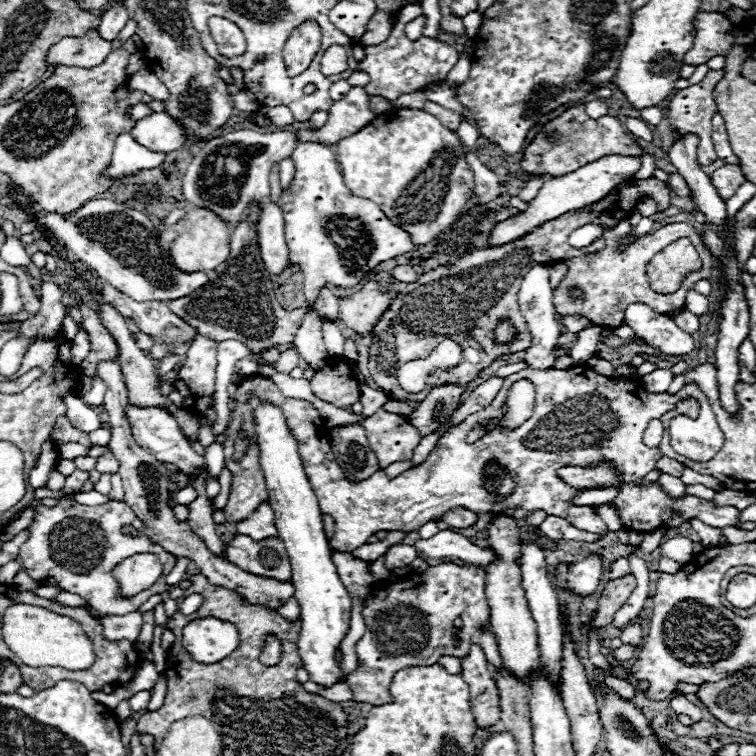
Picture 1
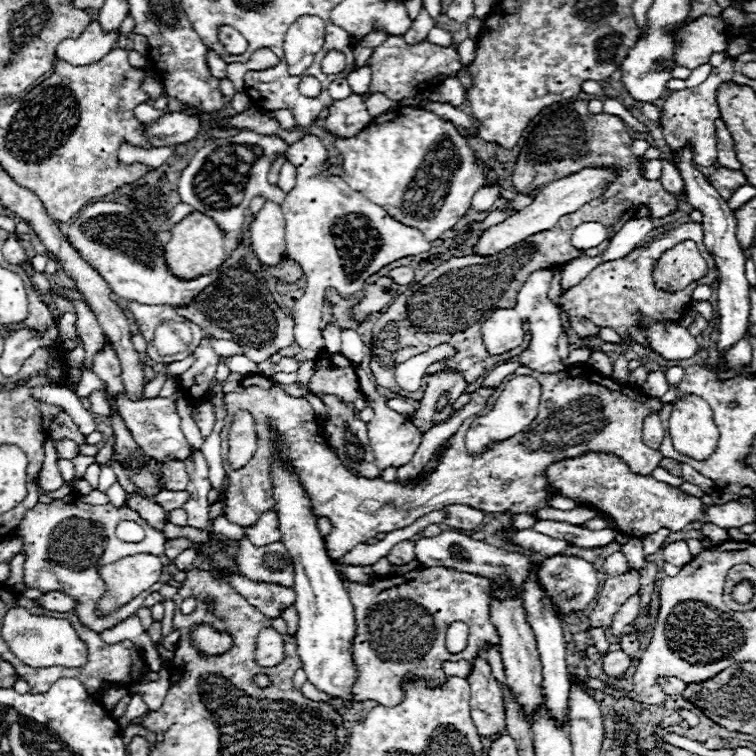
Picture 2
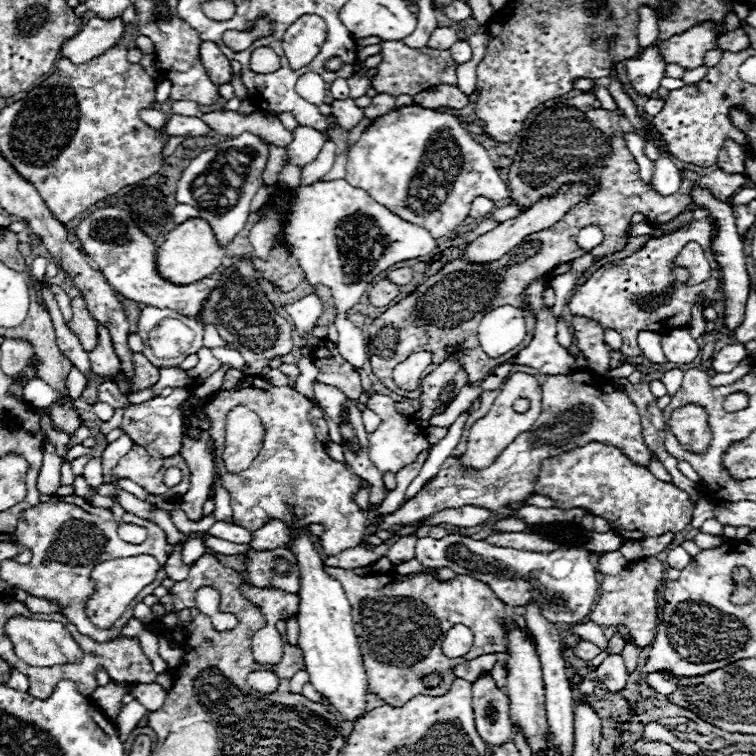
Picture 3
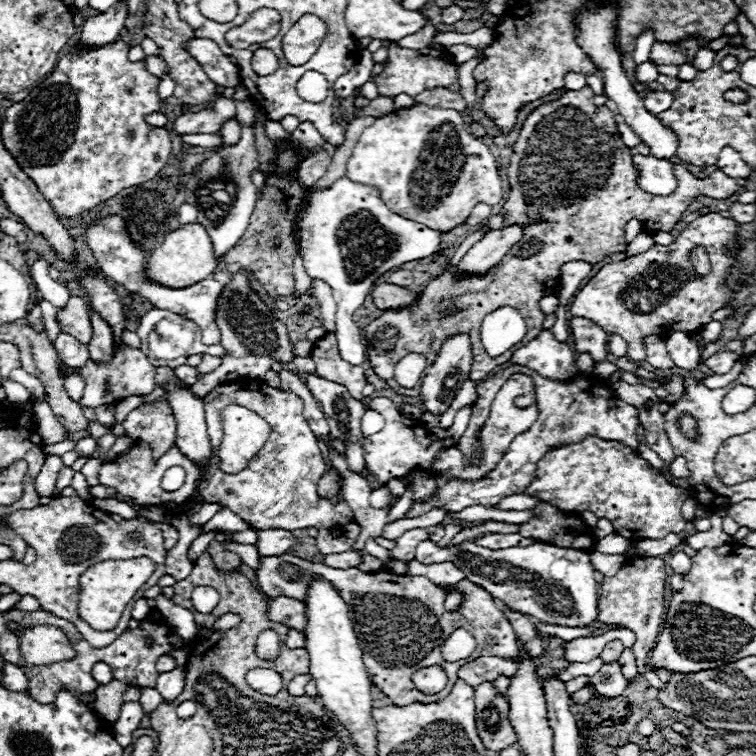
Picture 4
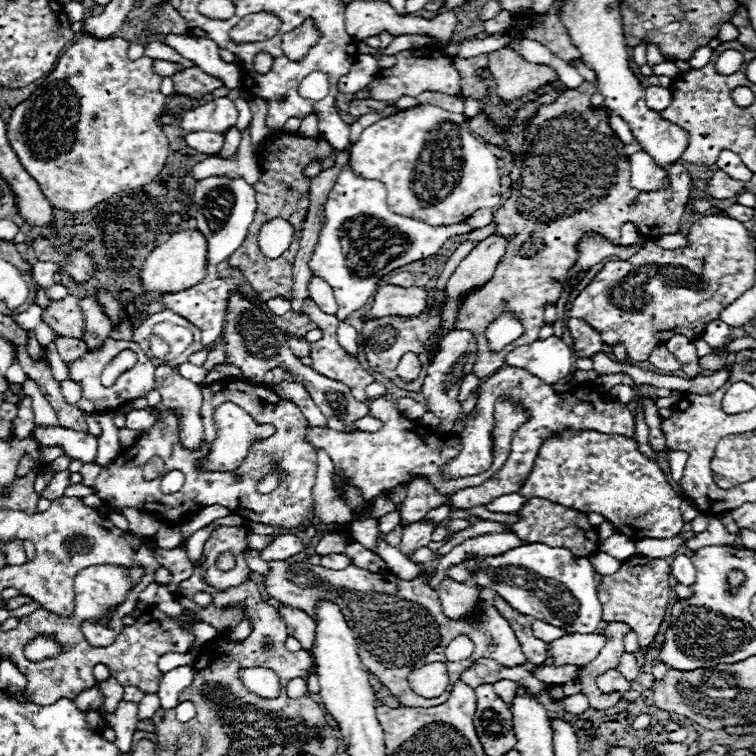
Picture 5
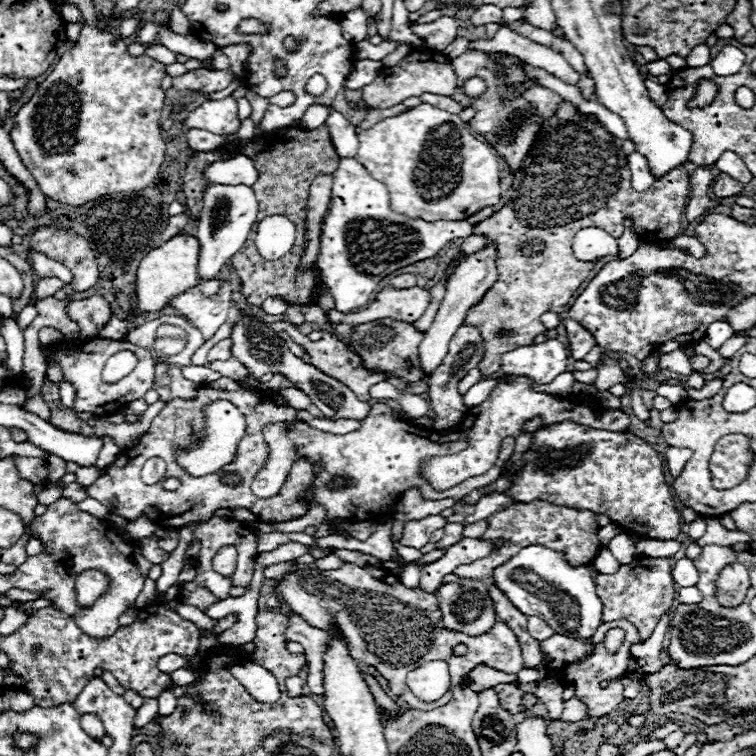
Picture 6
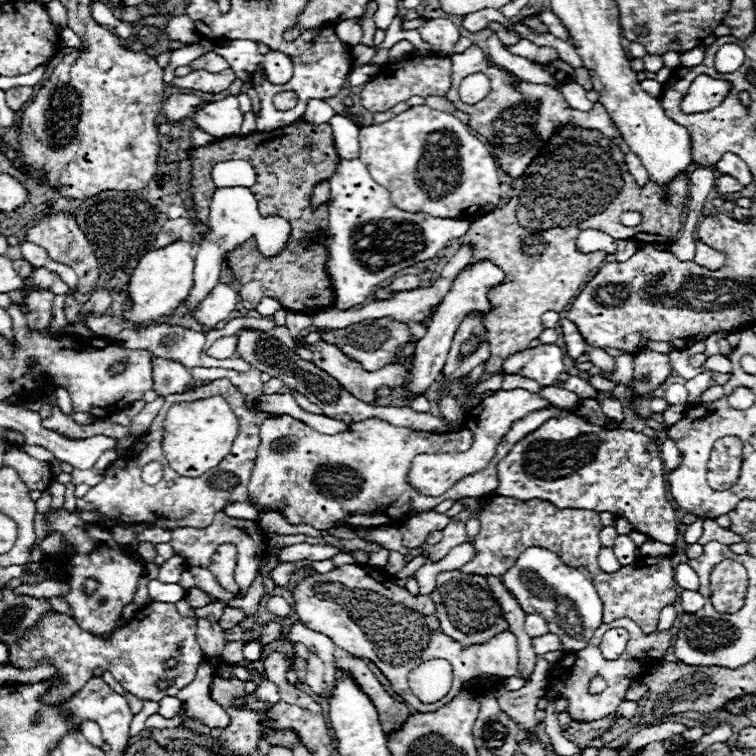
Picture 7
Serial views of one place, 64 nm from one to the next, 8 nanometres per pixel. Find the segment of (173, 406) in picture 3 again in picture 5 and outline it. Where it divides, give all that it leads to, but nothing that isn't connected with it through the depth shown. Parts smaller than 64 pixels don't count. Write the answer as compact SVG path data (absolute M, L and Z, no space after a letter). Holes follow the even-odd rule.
M144 408L144 410L132 410L130 414L126 414L126 428L148 434L148 428L152 428L152 424L158 422L158 414L160 410L152 410L152 408ZM154 456L144 466L143 474L146 480L153 480L163 474L164 462L158 456Z

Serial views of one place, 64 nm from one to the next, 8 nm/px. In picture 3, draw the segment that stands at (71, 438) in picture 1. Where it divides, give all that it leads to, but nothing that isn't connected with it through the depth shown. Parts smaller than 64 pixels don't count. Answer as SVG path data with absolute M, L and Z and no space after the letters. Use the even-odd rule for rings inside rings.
M52 404L52 424L56 430L62 430L66 434L74 434L80 426L80 418L78 412L70 406L60 406L60 404Z

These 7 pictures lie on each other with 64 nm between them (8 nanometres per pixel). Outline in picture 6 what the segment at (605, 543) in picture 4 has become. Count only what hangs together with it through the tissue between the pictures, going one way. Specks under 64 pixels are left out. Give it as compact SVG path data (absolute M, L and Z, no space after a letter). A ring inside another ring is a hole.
M616 534L614 540L610 540L610 544L608 544L606 548L608 548L614 556L618 556L618 560L620 560L622 564L630 564L630 562L634 560L634 556L636 556L636 546L634 546L632 538L626 536L626 534Z

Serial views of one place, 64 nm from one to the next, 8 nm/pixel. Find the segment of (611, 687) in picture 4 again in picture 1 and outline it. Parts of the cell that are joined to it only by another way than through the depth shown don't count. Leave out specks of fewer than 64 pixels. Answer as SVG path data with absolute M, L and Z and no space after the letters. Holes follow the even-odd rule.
M620 646L620 648L616 648L614 650L614 658L616 658L616 662L618 664L624 664L624 660L630 660L630 658L634 658L634 654L636 654L636 646Z

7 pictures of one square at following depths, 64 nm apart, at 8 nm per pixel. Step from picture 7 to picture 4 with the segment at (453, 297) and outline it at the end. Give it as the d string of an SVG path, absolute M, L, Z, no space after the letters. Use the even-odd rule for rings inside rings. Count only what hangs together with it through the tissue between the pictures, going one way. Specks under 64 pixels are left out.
M520 224L506 226L500 230L490 230L482 240L478 240L466 256L460 260L458 270L470 274L484 274L488 268L496 266L504 254L522 238L524 228Z

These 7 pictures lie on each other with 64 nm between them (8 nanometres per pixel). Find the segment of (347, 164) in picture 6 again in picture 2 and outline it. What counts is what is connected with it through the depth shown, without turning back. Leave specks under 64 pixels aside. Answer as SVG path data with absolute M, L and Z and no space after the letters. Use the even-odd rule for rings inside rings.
M308 134L304 140L290 144L286 158L296 166L296 186L286 194L282 206L284 220L286 220L286 256L290 260L296 260L304 270L306 280L306 292L300 298L300 302L294 306L292 317L295 321L294 337L307 360L316 360L324 351L324 341L320 323L322 320L320 304L322 304L322 292L326 288L336 288L340 296L350 296L364 288L364 282L368 276L378 272L382 266L404 258L404 256L416 256L426 250L430 250L430 242L424 240L420 230L410 228L394 220L386 214L386 210L374 202L370 202L360 192L352 190L342 176L332 176L330 168L324 168L324 164L330 160L328 150L324 148L322 140L314 134ZM342 330L342 356L346 356L352 364L360 364L364 356L364 344L354 330Z

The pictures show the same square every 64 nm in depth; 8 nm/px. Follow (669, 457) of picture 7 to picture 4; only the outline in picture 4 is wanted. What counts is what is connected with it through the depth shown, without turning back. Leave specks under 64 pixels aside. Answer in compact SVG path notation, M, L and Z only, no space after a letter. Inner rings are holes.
M676 456L676 458L674 458L674 462L672 462L672 472L674 472L674 476L688 478L688 476L690 476L690 470L688 470L686 458L682 458L682 456Z

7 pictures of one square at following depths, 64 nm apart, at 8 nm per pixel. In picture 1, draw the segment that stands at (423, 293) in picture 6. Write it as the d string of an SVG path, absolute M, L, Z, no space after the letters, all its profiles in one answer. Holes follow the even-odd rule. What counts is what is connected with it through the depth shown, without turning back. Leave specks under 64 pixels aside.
M378 272L372 280L364 282L358 292L340 298L338 318L358 336L372 334L374 324L388 310L400 288L404 288L404 284L390 272Z

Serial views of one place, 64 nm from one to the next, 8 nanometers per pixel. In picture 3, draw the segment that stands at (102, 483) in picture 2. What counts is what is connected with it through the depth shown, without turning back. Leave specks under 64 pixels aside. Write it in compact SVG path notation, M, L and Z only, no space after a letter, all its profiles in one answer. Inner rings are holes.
M124 433L116 441L107 445L101 457L103 484L113 483L115 466L119 459L130 451L133 445L132 440Z

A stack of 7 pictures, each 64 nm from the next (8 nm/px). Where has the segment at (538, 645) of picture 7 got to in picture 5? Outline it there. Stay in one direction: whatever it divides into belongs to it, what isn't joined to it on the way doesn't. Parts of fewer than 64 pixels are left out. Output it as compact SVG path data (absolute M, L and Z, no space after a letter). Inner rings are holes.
M572 634L558 638L550 642L550 652L554 654L554 664L564 666L564 664L588 664L592 662L602 646L606 644L608 636L602 634Z

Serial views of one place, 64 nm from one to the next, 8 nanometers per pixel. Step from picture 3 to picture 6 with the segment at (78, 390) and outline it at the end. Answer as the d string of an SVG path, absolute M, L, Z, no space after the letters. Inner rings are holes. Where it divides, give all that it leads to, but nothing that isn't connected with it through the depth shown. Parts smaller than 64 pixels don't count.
M60 382L58 386L60 386L60 400L62 400L62 404L66 408L72 408L74 398L76 398L76 388L72 384L68 384L68 382Z

